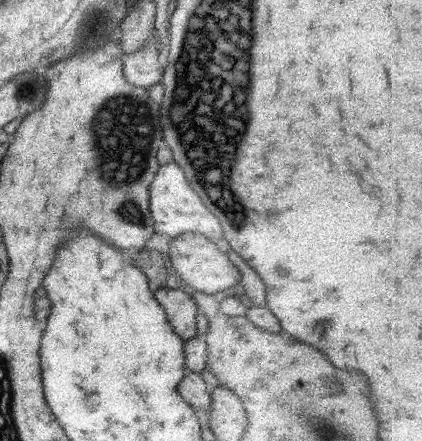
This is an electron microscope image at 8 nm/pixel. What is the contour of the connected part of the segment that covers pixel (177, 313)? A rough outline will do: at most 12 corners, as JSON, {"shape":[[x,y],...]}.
{"shape":[[181,289],[154,291],[181,340],[198,335],[198,305]]}

